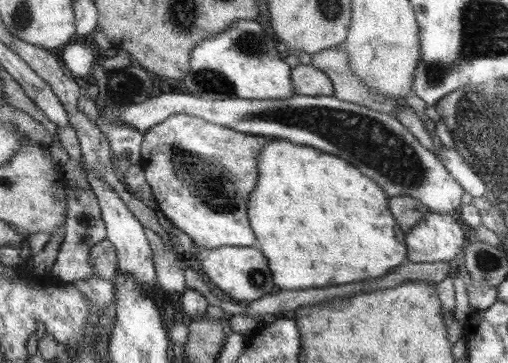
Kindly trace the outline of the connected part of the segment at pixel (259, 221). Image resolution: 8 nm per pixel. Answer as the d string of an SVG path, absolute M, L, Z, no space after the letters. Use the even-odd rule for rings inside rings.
M272 139L259 155L259 167L263 167L263 175L259 175L259 187L251 191L251 227L255 227L255 235L258 238L257 247L269 260L270 271L274 272L275 283L279 289L311 289L311 287L327 287L327 285L341 285L341 283L353 283L361 279L373 279L385 275L389 269L401 265L405 259L409 259L409 248L406 246L406 232L399 226L393 212L390 210L390 195L370 176L365 177L358 167L342 159L341 156L327 154L318 151L317 148L293 143L289 139Z

